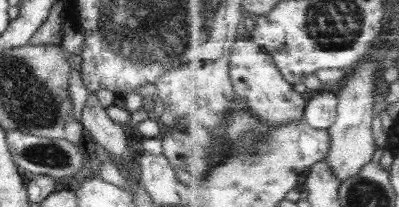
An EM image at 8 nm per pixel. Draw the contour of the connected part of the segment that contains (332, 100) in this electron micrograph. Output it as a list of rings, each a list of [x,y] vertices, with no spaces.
[[[327,87],[320,93],[314,93],[308,101],[304,120],[312,127],[328,130],[337,119],[338,103],[337,90]]]

